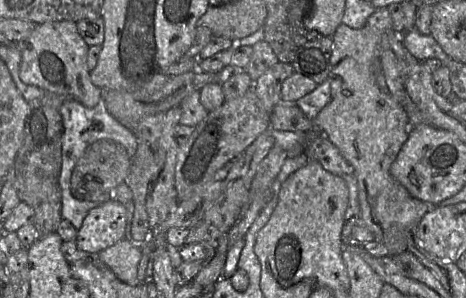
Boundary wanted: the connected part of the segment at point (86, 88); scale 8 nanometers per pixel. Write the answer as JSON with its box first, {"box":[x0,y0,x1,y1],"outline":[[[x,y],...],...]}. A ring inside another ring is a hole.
{"box":[16,21,103,108],"outline":[[[73,21],[38,24],[25,42],[16,42],[22,53],[20,78],[27,84],[46,91],[68,95],[88,108],[95,107],[103,90],[95,86],[87,65],[89,46],[80,36]]]}

